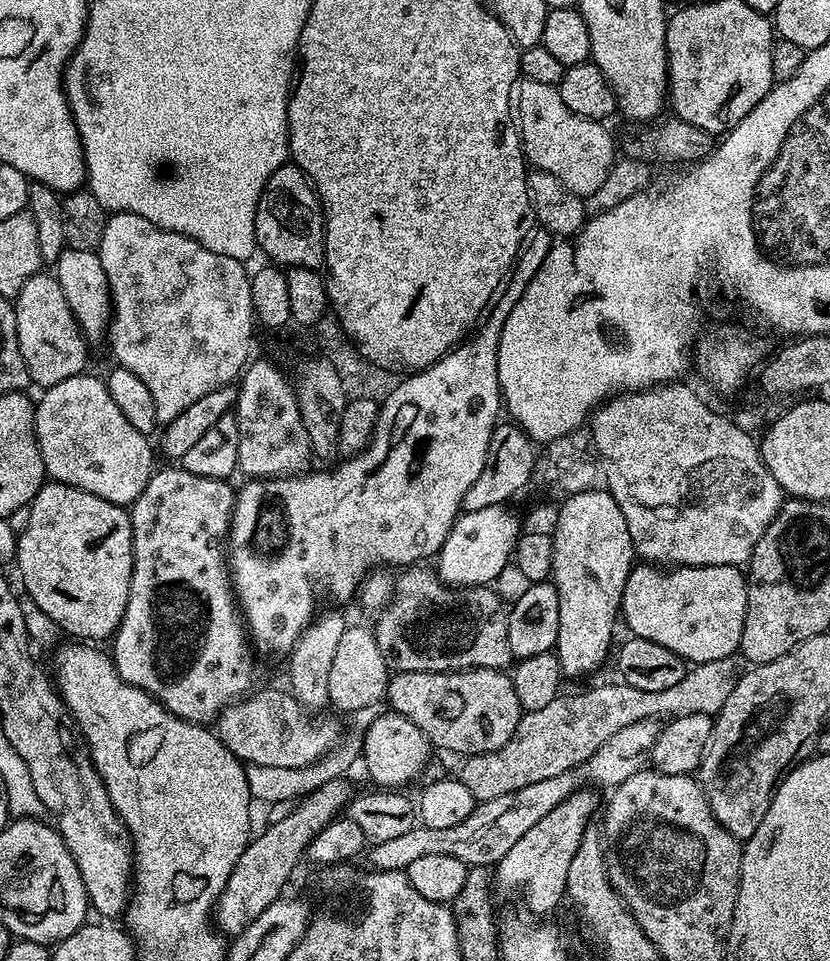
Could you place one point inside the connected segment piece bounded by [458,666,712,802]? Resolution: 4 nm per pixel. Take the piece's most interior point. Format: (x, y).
(558, 738)

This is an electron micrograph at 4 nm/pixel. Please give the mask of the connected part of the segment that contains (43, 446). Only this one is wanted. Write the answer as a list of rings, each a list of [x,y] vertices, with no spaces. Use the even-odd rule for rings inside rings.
[[[81,374],[66,378],[66,382],[58,382],[54,386],[43,389],[35,401],[36,406],[36,437],[40,443],[40,453],[42,454],[42,462],[44,463],[44,471],[53,481],[61,484],[69,484],[75,488],[86,490],[90,494],[94,494],[98,498],[106,498],[106,502],[111,504],[119,504],[121,506],[130,506],[138,498],[138,494],[142,494],[142,490],[146,490],[146,482],[150,482],[154,471],[152,465],[152,452],[154,456],[154,448],[150,443],[149,437],[143,436],[138,430],[134,430],[134,426],[130,426],[128,419],[122,415],[122,410],[118,410],[118,405],[114,403],[114,398],[110,398],[107,383],[103,379],[100,380],[96,376],[88,376],[89,374]]]

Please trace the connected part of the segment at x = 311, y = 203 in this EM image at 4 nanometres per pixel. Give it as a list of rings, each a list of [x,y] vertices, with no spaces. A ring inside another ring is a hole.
[[[285,162],[270,174],[264,193],[258,198],[254,218],[256,246],[276,266],[324,268],[324,209],[312,181],[295,162]]]

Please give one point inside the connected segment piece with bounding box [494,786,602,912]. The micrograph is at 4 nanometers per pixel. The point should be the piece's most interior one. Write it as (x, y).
(538, 863)

